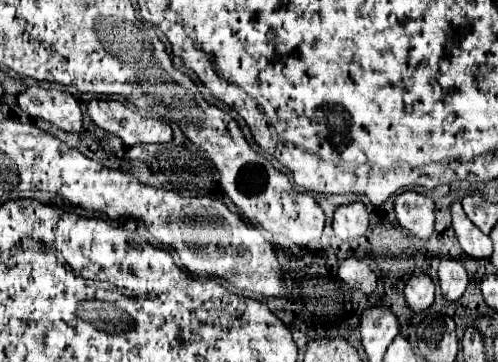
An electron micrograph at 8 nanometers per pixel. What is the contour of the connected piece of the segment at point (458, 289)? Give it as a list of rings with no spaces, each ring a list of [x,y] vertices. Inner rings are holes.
[[[452,260],[440,266],[438,282],[440,282],[442,294],[446,296],[446,300],[458,300],[468,286],[468,272],[464,270],[460,262]]]

